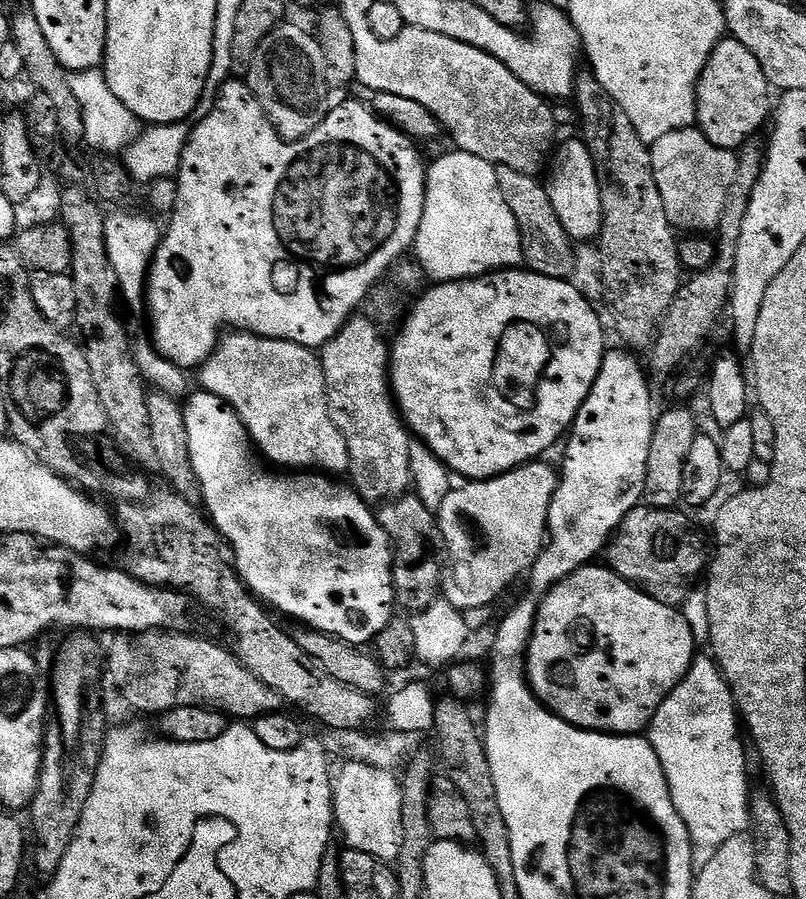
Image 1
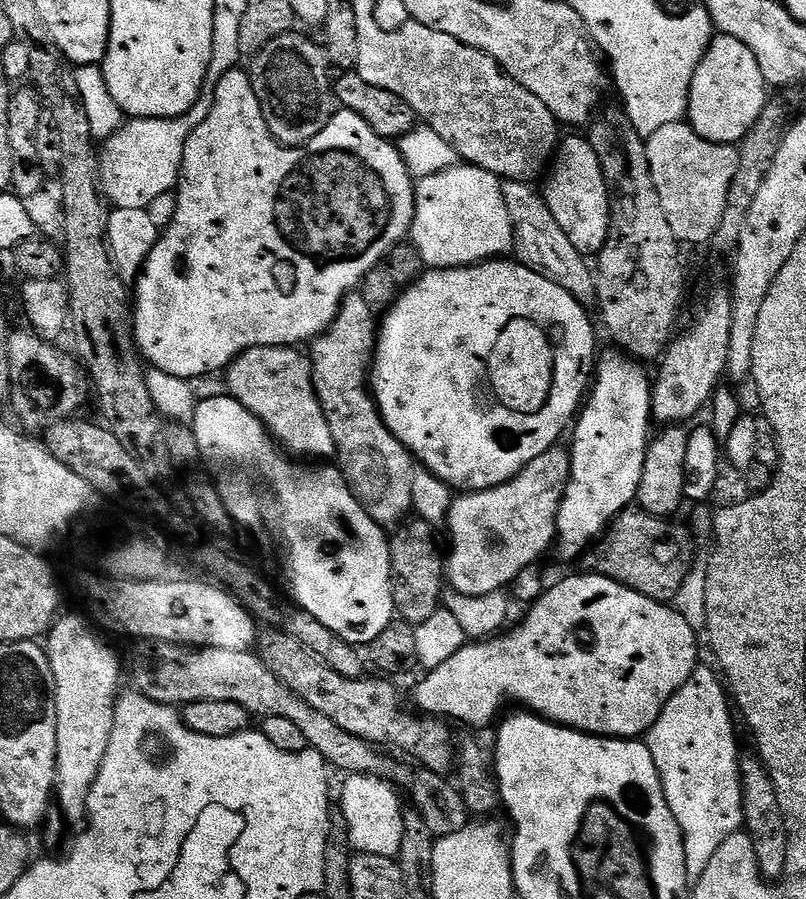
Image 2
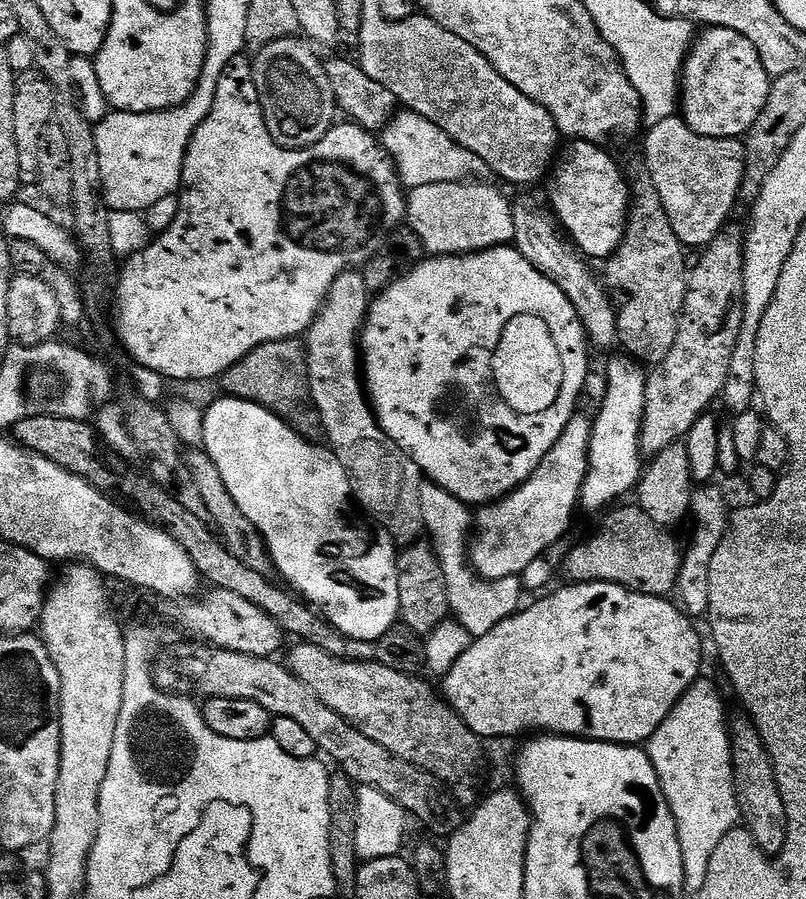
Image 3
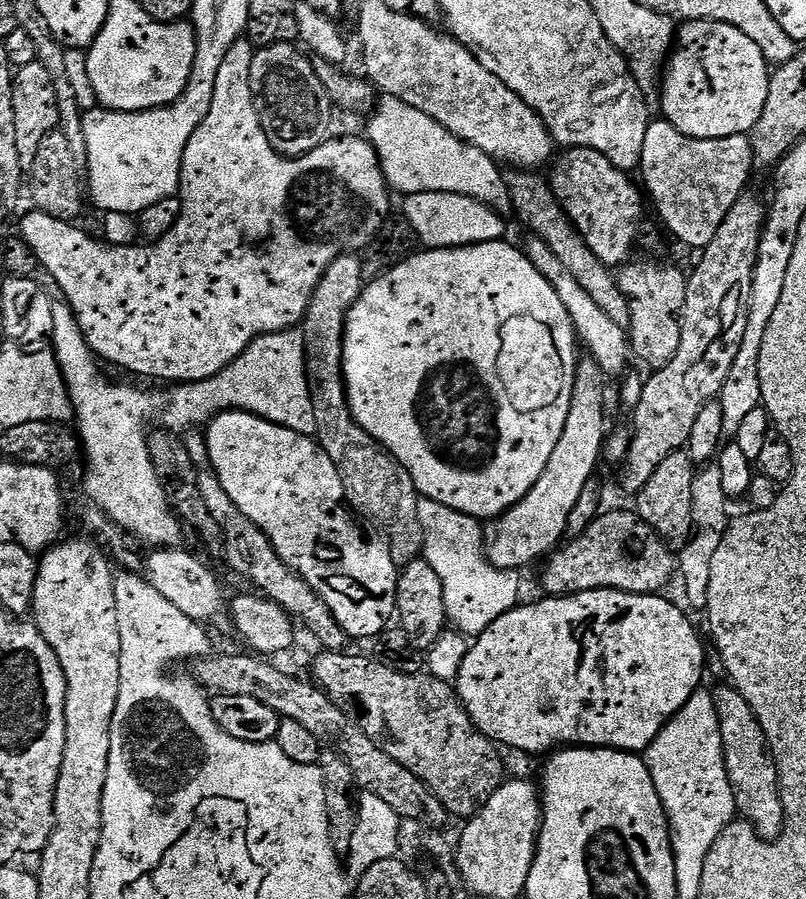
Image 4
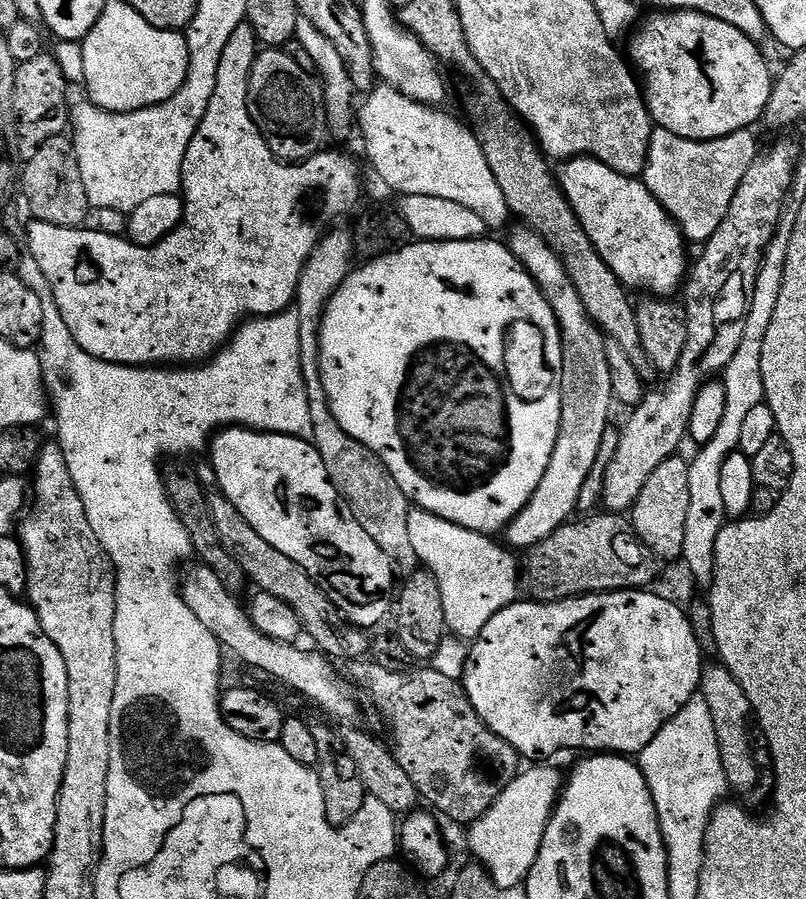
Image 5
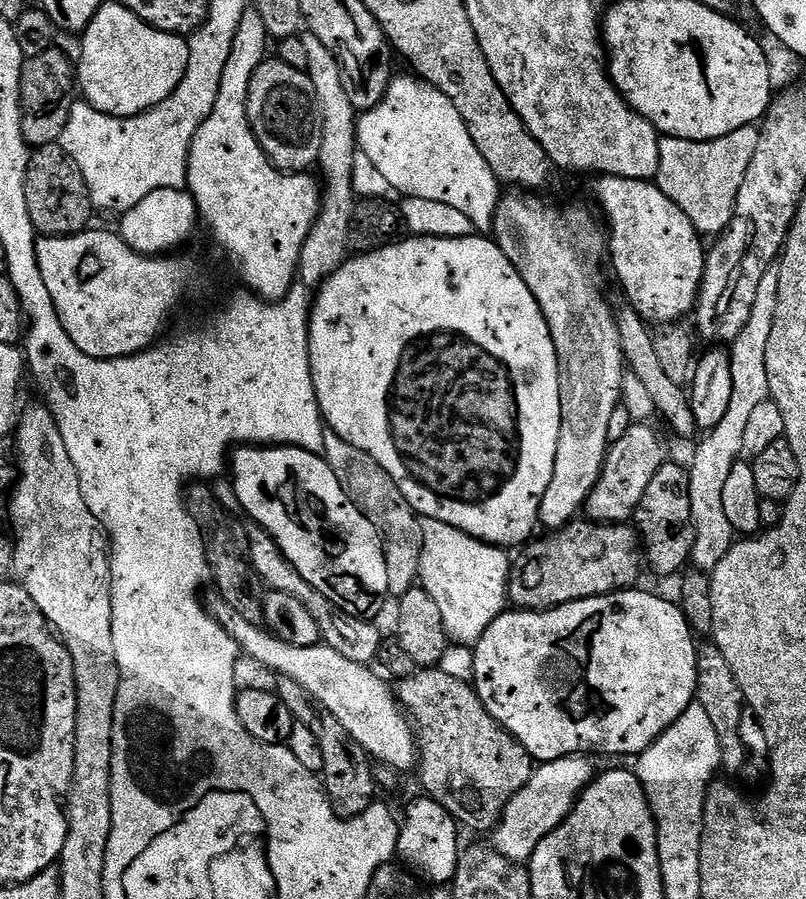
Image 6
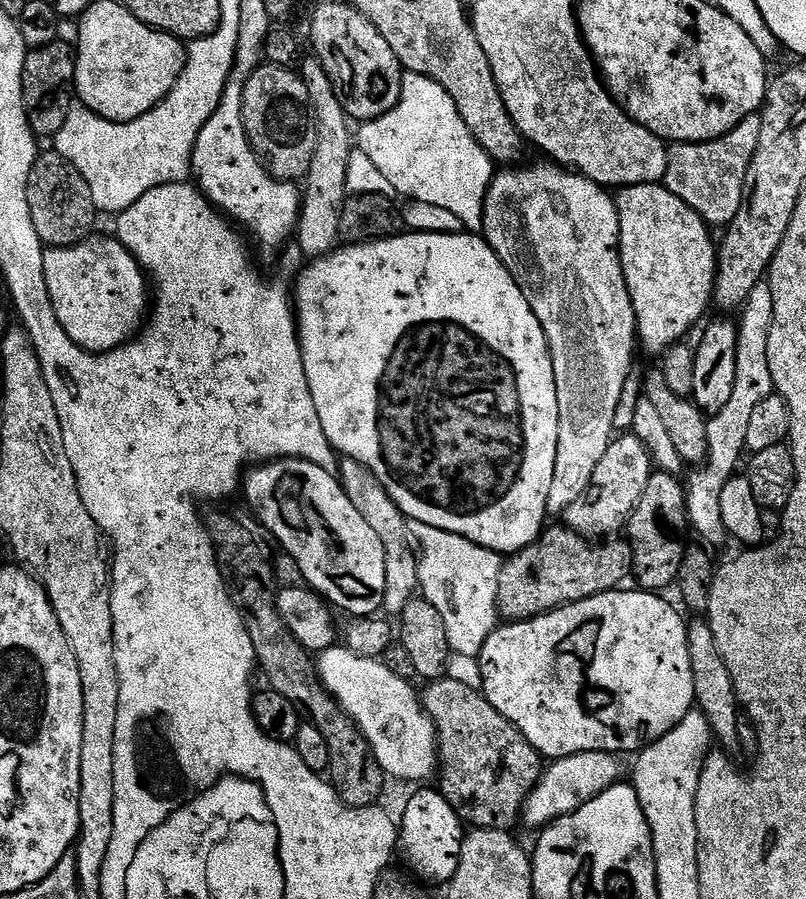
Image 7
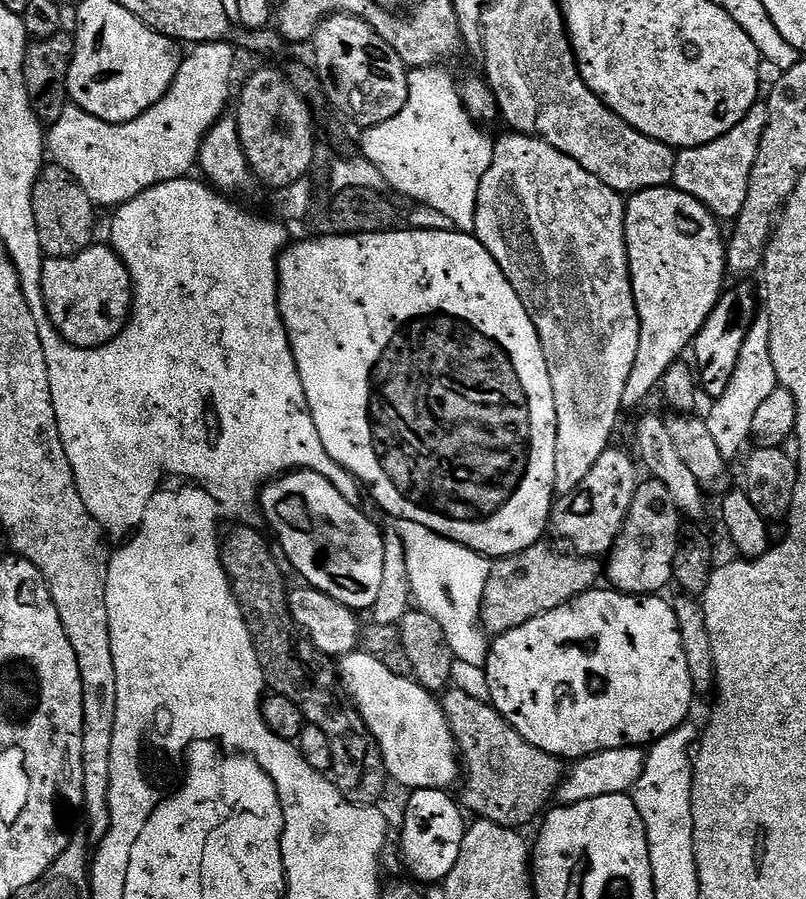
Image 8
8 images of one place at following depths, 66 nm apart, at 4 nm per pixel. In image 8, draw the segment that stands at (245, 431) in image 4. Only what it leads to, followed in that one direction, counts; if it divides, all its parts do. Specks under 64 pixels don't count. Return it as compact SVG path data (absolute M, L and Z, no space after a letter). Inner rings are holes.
M307 470L286 472L269 480L264 485L259 497L258 508L264 511L268 524L272 527L271 535L280 539L279 551L284 551L283 559L292 563L292 568L301 576L305 585L317 588L319 592L330 594L338 602L353 610L370 610L374 598L378 598L378 589L382 586L382 558L384 557L385 533L357 505L346 502L338 490L322 474Z

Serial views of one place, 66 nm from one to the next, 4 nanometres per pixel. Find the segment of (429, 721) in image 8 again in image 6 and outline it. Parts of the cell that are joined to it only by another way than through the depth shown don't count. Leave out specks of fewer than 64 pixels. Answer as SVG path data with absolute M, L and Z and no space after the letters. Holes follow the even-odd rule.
M218 594L207 597L206 607L209 614L228 631L230 638L234 638L245 657L257 660L272 672L281 672L279 675L285 680L298 682L298 686L305 688L309 697L323 711L342 722L344 729L363 746L373 761L393 770L417 767L418 749L414 729L400 706L397 693L388 689L389 681L383 675L375 676L371 667L350 662L350 658L342 658L338 650L323 642L314 646L288 644L263 627L246 622L246 618L242 618L242 614L238 614L238 610L234 610L234 606L230 606Z

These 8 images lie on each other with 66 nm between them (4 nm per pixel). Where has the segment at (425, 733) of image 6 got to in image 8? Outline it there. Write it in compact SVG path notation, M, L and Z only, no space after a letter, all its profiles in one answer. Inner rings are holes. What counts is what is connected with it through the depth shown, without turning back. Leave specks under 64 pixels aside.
M449 687L443 693L442 707L462 761L464 789L461 790L460 796L458 795L458 800L465 813L473 812L473 817L520 830L523 829L523 824L531 822L532 816L539 817L553 803L551 800L559 793L566 775L566 764L561 757L552 756L546 750L538 750L538 746L526 742L526 738L522 738L518 730L511 728L506 718L487 700L470 698L470 694L462 694L462 690Z

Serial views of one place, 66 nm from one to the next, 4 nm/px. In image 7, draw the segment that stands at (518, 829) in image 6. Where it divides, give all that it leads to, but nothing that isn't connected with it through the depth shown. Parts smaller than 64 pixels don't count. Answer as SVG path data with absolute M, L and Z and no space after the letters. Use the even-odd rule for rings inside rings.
M583 752L551 761L545 767L544 774L534 786L534 790L526 798L522 813L523 823L528 823L530 827L536 828L535 830L543 829L559 816L569 816L587 800L593 800L607 788L621 783L620 760L619 755L610 752Z

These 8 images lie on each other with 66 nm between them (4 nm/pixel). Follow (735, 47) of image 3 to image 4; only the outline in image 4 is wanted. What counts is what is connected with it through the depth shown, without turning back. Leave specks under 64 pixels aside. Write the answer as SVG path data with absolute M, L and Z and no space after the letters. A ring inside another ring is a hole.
M689 20L681 23L678 31L675 33L674 47L667 57L666 67L662 72L662 83L658 88L658 101L660 100L660 108L664 111L661 112L663 119L676 127L682 134L686 134L695 140L730 138L731 136L743 136L751 133L754 122L758 122L758 118L762 118L762 106L766 106L769 75L770 65L767 58L764 57L760 47L751 38L746 38L746 34L742 34L742 30L734 30L734 26L730 26L726 22L714 22L713 20Z

